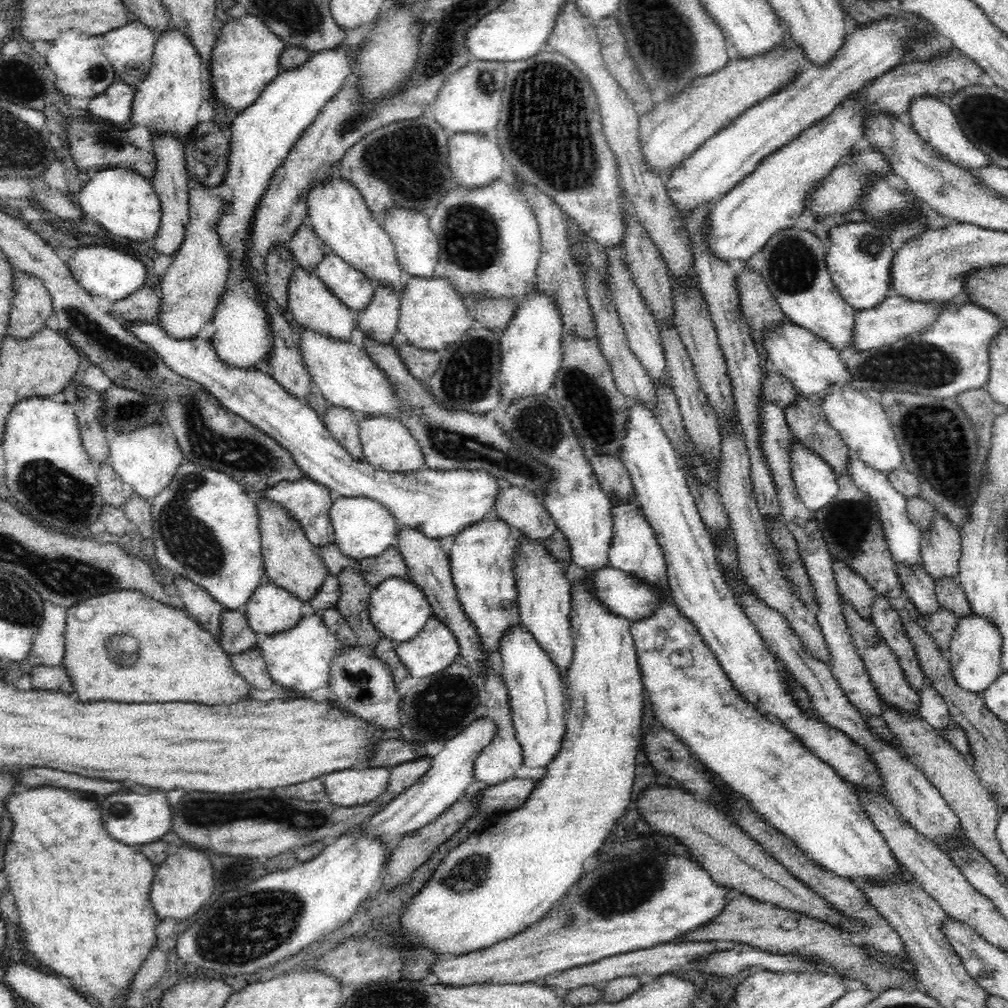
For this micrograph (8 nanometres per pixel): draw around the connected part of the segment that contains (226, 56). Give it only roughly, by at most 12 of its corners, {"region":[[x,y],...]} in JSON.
{"region":[[246,13],[212,48],[213,98],[234,114],[280,73],[284,41]]}

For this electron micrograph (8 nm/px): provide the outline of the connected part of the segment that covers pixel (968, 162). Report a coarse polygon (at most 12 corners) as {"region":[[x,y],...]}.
{"region":[[914,98],[907,113],[934,151],[971,172],[993,164],[949,102]]}

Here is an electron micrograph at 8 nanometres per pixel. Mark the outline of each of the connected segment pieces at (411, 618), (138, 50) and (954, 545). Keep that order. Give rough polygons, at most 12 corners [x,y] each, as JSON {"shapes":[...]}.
{"shapes":[[[388,576],[371,591],[367,617],[397,645],[432,615],[408,577]],[[133,18],[102,36],[118,80],[149,74],[157,32]],[[942,512],[921,532],[921,562],[956,577],[961,532]]]}

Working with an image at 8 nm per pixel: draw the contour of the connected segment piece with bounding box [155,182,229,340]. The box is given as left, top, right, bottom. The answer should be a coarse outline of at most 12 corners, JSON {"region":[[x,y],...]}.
{"region":[[189,188],[184,242],[160,277],[156,321],[197,337],[228,284],[226,199]]}

